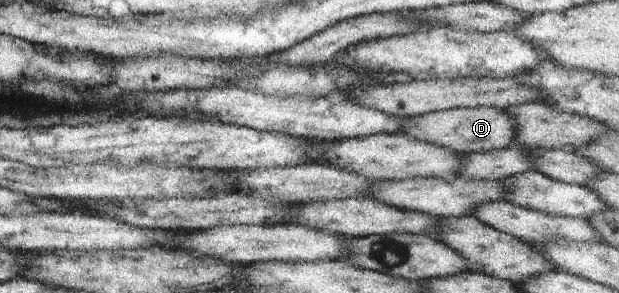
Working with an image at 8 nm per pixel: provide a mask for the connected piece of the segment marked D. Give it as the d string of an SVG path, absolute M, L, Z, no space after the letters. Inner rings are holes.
M479 106L434 111L417 117L407 117L402 134L459 155L467 155L473 152L490 152L508 148L515 141L515 131L515 120L507 111Z

